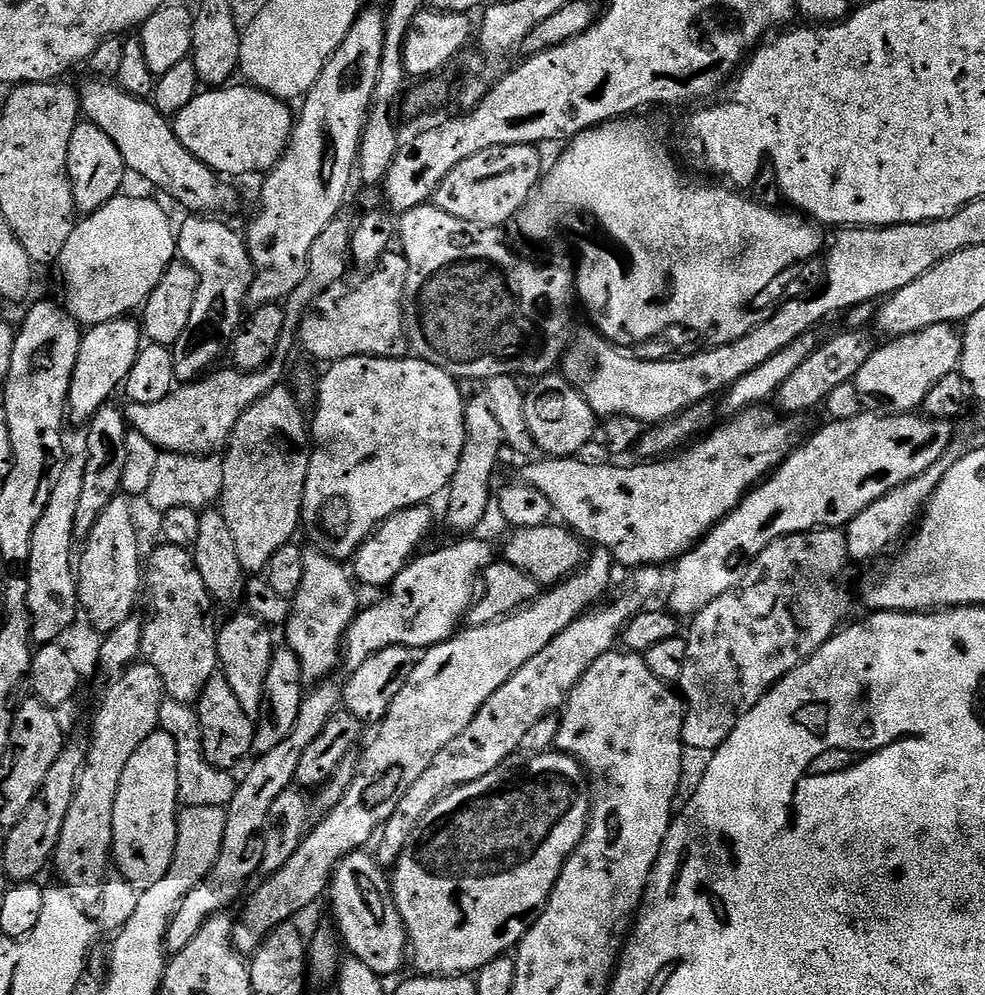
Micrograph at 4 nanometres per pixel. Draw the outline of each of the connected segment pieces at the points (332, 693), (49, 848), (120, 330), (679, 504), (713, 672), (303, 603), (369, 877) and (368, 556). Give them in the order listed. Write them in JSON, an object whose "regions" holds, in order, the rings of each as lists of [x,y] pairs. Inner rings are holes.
{"regions":[[[[328,678],[317,683],[313,687],[316,689],[313,692],[311,689],[305,695],[290,735],[280,745],[274,746],[274,750],[270,750],[265,756],[256,756],[247,765],[248,773],[244,780],[242,776],[237,783],[233,800],[226,807],[226,830],[222,833],[222,850],[218,854],[218,862],[214,862],[210,874],[206,874],[206,878],[202,878],[202,882],[198,882],[198,886],[194,886],[194,890],[186,894],[182,906],[170,922],[164,939],[164,947],[169,953],[186,950],[186,946],[190,946],[190,941],[198,935],[198,930],[202,930],[202,926],[206,926],[210,918],[227,913],[228,907],[240,895],[245,895],[244,887],[247,886],[248,879],[263,869],[266,846],[260,839],[268,821],[270,806],[274,806],[278,794],[293,787],[302,750],[306,750],[306,746],[310,746],[310,742],[314,742],[318,734],[322,734],[322,726],[326,726],[326,722],[330,722],[330,718],[341,707],[342,688],[334,681],[335,679]]],[[[65,743],[64,749],[54,758],[54,766],[46,773],[46,782],[42,782],[36,801],[26,806],[26,814],[18,818],[13,828],[7,829],[4,840],[4,868],[3,875],[9,881],[36,880],[39,872],[49,867],[52,853],[56,851],[56,843],[62,832],[62,822],[66,818],[66,810],[70,808],[70,802],[76,789],[76,779],[80,777],[80,771],[84,768],[86,755],[85,745]]],[[[132,318],[95,324],[81,335],[78,362],[74,366],[66,405],[66,416],[71,423],[73,420],[80,426],[87,425],[92,415],[113,399],[112,395],[118,392],[130,374],[130,366],[134,366],[134,358],[138,358],[141,347],[142,328]]],[[[753,406],[735,413],[725,424],[718,425],[716,429],[713,427],[692,446],[694,448],[689,447],[663,462],[639,462],[633,468],[619,468],[616,462],[609,462],[606,466],[590,466],[579,458],[540,458],[544,460],[526,465],[519,479],[542,490],[553,513],[581,540],[607,550],[619,567],[621,564],[627,570],[635,570],[668,563],[671,565],[685,552],[696,547],[743,502],[747,493],[801,447],[805,432],[796,421],[799,419],[792,414],[781,414],[775,407],[768,407],[772,406]]],[[[818,528],[778,538],[749,564],[742,582],[734,590],[726,590],[722,598],[714,598],[710,606],[691,617],[686,628],[686,666],[682,666],[679,691],[686,705],[684,747],[711,754],[758,706],[758,702],[790,670],[808,660],[845,623],[844,596],[840,593],[840,575],[850,564],[848,543],[838,528]]],[[[319,550],[305,551],[302,584],[298,586],[296,595],[291,597],[286,625],[286,646],[298,654],[305,681],[320,682],[333,675],[332,667],[335,664],[337,667],[344,636],[358,611],[355,587],[353,573],[341,561]]],[[[361,850],[345,856],[332,874],[330,897],[336,914],[335,925],[342,944],[351,955],[358,957],[374,974],[389,978],[409,959],[408,931],[404,929],[396,904],[387,891],[379,892],[376,884],[386,880],[385,869],[380,867],[371,851]]],[[[415,504],[406,510],[398,510],[390,518],[376,525],[376,531],[364,541],[350,561],[351,571],[361,585],[369,584],[372,588],[387,589],[398,574],[421,551],[424,539],[432,532],[432,512],[428,504]]]]}

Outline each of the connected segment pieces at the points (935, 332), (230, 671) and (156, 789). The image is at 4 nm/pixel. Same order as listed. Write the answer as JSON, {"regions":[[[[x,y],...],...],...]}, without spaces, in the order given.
{"regions":[[[[950,324],[889,339],[881,348],[879,345],[873,350],[870,358],[866,358],[866,366],[858,370],[854,383],[861,405],[869,413],[885,416],[915,413],[923,405],[926,394],[930,394],[934,382],[959,369],[963,345],[961,333]]],[[[251,614],[236,616],[219,625],[216,633],[216,649],[218,650],[219,671],[230,682],[230,690],[238,697],[242,710],[253,718],[259,716],[262,706],[262,690],[266,686],[266,674],[270,670],[270,658],[274,651],[272,644],[273,629],[263,619]]],[[[154,731],[122,770],[122,782],[118,782],[118,794],[114,802],[114,838],[111,859],[120,867],[119,875],[137,890],[154,886],[168,873],[176,857],[176,834],[178,831],[178,747],[169,733]]]]}

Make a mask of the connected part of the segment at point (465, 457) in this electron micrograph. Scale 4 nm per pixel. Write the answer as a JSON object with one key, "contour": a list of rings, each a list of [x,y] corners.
{"contour":[[[480,394],[467,401],[464,406],[464,445],[462,458],[458,462],[458,470],[454,470],[454,478],[446,489],[448,496],[448,524],[456,534],[472,534],[484,520],[488,507],[494,504],[494,488],[492,492],[492,475],[496,472],[496,463],[500,460],[500,451],[506,445],[502,426],[498,426],[498,418],[494,418],[494,410],[490,406],[487,395]]]}

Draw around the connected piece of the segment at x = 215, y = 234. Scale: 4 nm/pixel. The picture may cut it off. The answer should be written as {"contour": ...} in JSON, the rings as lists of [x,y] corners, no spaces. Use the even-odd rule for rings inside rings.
{"contour":[[[188,214],[185,217],[175,229],[176,250],[179,259],[194,270],[196,293],[186,331],[176,344],[171,345],[171,350],[177,381],[195,382],[216,366],[216,359],[223,352],[225,355],[230,341],[239,332],[246,316],[248,287],[252,284],[253,274],[252,259],[241,233],[239,236],[226,221],[215,220],[217,217],[212,214]]]}

